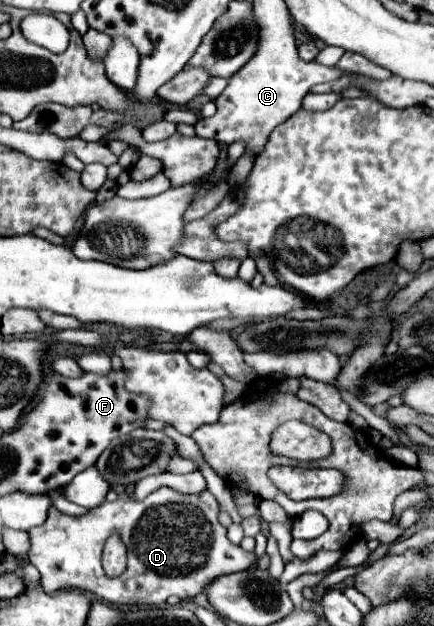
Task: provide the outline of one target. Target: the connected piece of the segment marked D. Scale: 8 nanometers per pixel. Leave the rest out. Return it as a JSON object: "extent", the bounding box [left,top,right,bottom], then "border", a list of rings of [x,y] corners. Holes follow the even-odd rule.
{"extent":[27,487,257,609],"border":[[[159,487],[151,495],[147,495],[143,501],[133,499],[133,495],[123,495],[113,503],[103,503],[95,509],[91,509],[87,515],[71,517],[61,513],[59,509],[49,509],[49,517],[43,525],[33,527],[29,531],[31,535],[31,549],[27,553],[29,561],[39,569],[41,573],[41,587],[45,593],[53,593],[57,589],[81,589],[91,591],[97,595],[97,599],[109,603],[117,609],[143,609],[149,605],[163,605],[171,595],[177,595],[179,599],[191,599],[199,595],[205,585],[219,575],[245,571],[257,563],[255,553],[243,551],[239,545],[233,545],[227,539],[225,527],[217,521],[219,515],[219,503],[209,493],[209,489],[201,491],[199,495],[193,495],[191,501],[183,501],[183,495],[173,491],[171,487]],[[119,533],[121,541],[127,547],[127,571],[119,577],[107,577],[101,567],[101,549],[109,535]]]}

